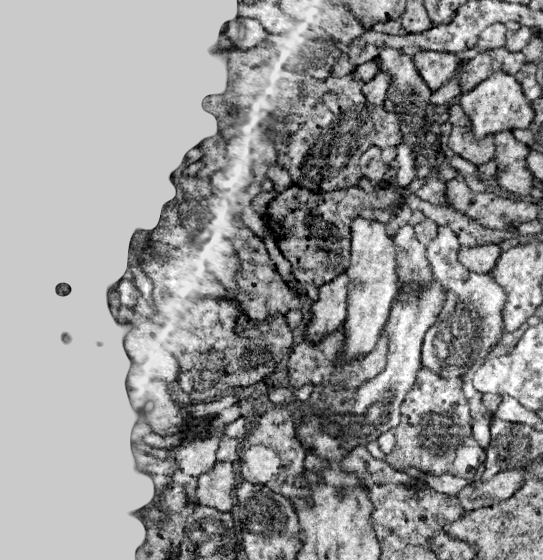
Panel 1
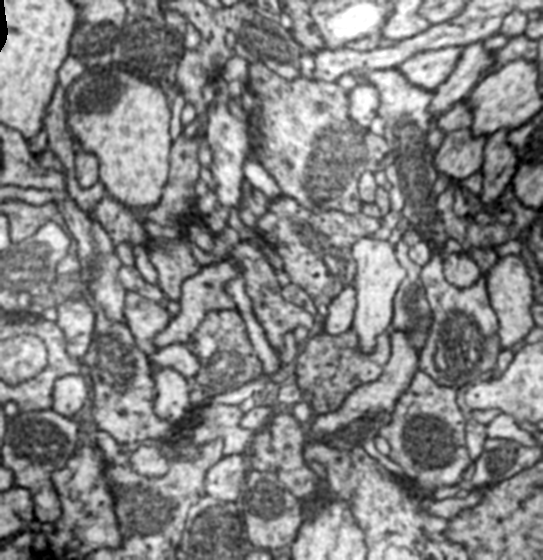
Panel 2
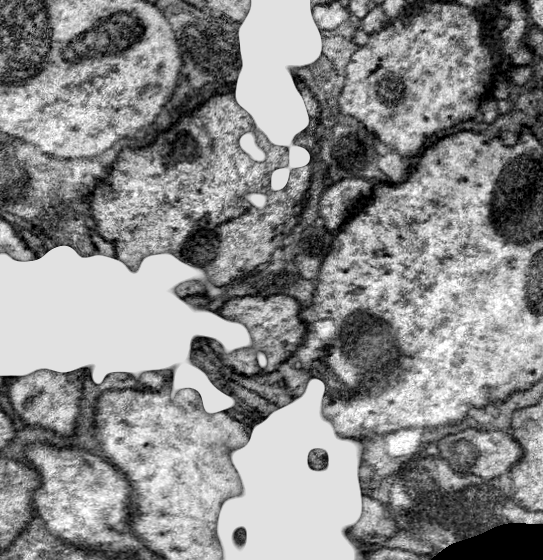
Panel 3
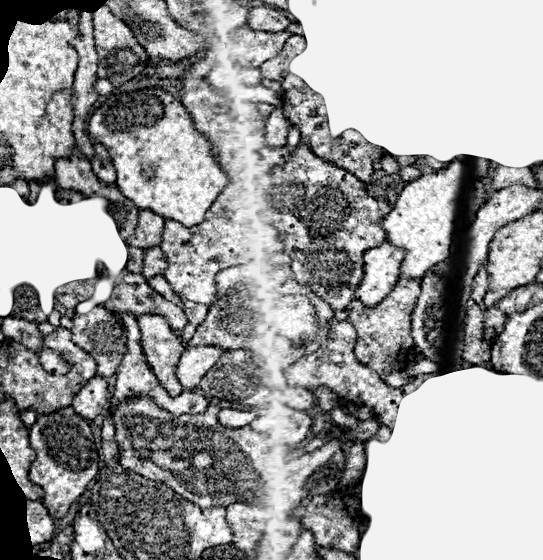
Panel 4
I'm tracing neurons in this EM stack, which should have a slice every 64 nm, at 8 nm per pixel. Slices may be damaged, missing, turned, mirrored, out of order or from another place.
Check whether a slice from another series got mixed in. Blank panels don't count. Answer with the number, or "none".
3

